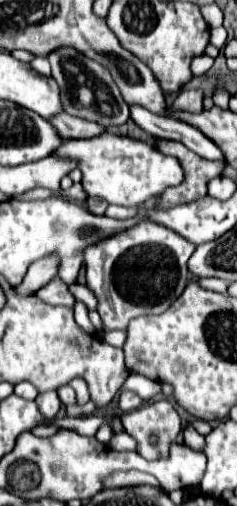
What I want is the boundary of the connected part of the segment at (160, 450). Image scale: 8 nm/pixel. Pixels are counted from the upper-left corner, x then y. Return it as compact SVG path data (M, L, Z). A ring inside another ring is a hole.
M155 401L155 403L147 405L147 407L143 405L143 407L139 407L139 409L131 411L131 413L125 413L121 417L121 423L123 423L125 431L137 441L137 453L141 457L149 459L149 461L169 457L169 449L171 449L171 445L177 441L177 437L181 433L181 417L179 417L179 413L175 411L175 407L169 401ZM151 433L157 433L157 437L159 437L159 445L157 447L153 447L149 443L149 435Z

